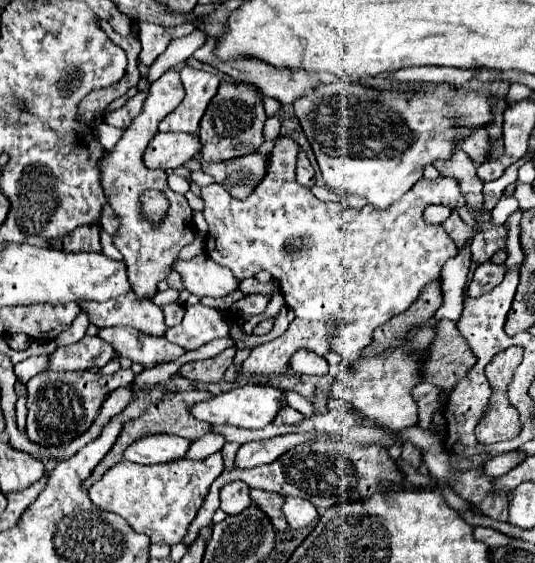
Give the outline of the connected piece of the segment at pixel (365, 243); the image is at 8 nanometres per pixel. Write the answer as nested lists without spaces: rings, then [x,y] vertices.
[[[279,137],[271,149],[271,153],[267,155],[267,175],[265,179],[261,179],[261,183],[257,183],[257,187],[253,189],[253,193],[245,199],[235,199],[231,197],[221,185],[213,183],[213,185],[207,185],[201,189],[201,197],[205,201],[205,221],[209,223],[209,233],[205,237],[205,253],[217,261],[219,265],[223,267],[229,267],[233,271],[233,275],[243,281],[247,277],[255,277],[257,271],[263,271],[267,269],[273,279],[279,281],[279,289],[285,297],[285,303],[287,307],[295,313],[295,317],[301,317],[301,319],[313,319],[313,321],[331,321],[331,323],[345,323],[345,325],[339,325],[337,329],[329,331],[329,347],[333,347],[335,353],[339,353],[341,357],[353,357],[357,355],[357,351],[361,351],[363,347],[367,347],[371,341],[373,341],[373,329],[381,327],[383,323],[387,323],[393,315],[405,311],[421,293],[421,289],[429,283],[429,281],[435,281],[439,275],[441,275],[441,267],[445,265],[445,261],[457,253],[457,245],[453,243],[453,239],[449,239],[449,235],[443,231],[443,227],[439,225],[427,225],[423,221],[423,209],[427,205],[433,205],[433,203],[443,203],[443,205],[449,205],[449,207],[461,207],[465,205],[465,199],[461,195],[461,189],[457,189],[457,181],[455,179],[449,179],[449,177],[437,177],[435,181],[429,181],[429,179],[419,179],[413,189],[409,193],[405,193],[397,203],[393,203],[391,207],[387,209],[375,209],[373,205],[365,205],[363,209],[353,209],[345,203],[323,203],[319,201],[311,189],[307,187],[301,187],[297,181],[295,181],[295,159],[297,159],[297,153],[299,153],[299,145],[291,139],[291,137]]]

